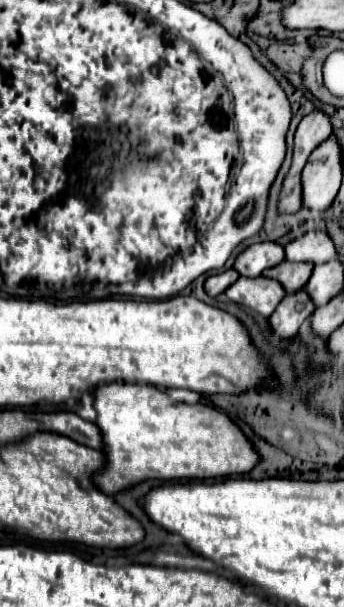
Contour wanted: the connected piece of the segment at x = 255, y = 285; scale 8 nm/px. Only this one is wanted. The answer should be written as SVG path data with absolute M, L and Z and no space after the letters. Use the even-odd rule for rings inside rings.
M240 276L224 294L232 302L238 302L238 304L254 310L264 318L268 318L280 304L280 300L286 296L280 282L268 280L262 276L258 276L258 278Z

